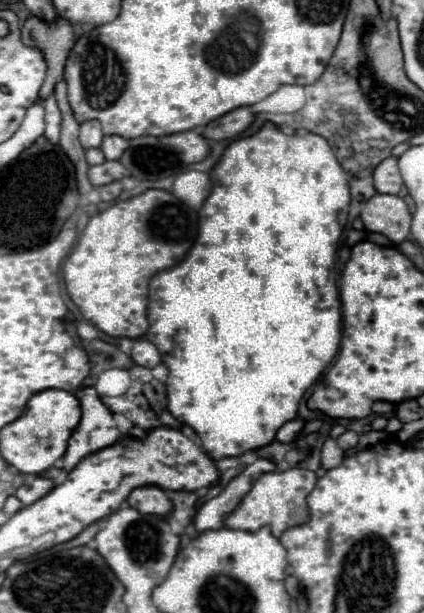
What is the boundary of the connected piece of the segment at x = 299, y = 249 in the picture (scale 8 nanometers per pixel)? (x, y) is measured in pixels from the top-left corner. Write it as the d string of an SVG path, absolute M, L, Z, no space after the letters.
M265 122L265 124L261 126L261 130L255 132L253 136L245 136L245 138L241 138L241 140L231 142L231 144L225 148L225 152L223 152L221 160L217 162L217 166L211 170L211 178L213 178L211 194L207 196L205 204L203 204L201 210L199 210L199 238L197 238L197 242L193 244L193 248L189 250L189 254L185 256L183 262L179 262L179 264L173 266L173 268L167 268L167 270L157 272L157 274L151 278L151 282L149 282L149 306L147 306L149 330L147 330L145 338L157 346L157 350L159 350L161 356L163 356L163 362L165 362L167 368L169 368L169 378L167 378L167 410L169 410L179 422L187 422L187 424L195 430L195 434L199 436L203 448L205 448L213 458L225 458L225 456L241 456L241 454L247 452L247 450L255 450L255 448L259 448L259 446L269 444L269 442L275 438L277 428L279 428L281 424L285 424L285 422L289 422L289 420L293 420L293 418L297 416L299 400L303 398L303 394L307 392L307 388L313 386L313 384L317 382L317 378L323 374L323 370L325 370L327 364L335 358L335 354L337 354L337 350L339 350L341 342L341 302L339 298L337 298L339 294L337 294L337 286L335 278L333 278L333 274L331 274L331 270L333 270L337 240L339 240L339 236L341 236L341 232L344 231L344 227L347 223L347 210L349 210L349 182L347 182L347 176L345 176L343 168L339 166L339 162L337 162L337 158L335 158L335 154L333 154L333 150L331 150L331 146L329 146L329 142L327 142L323 136L313 134L313 132L307 132L307 134L291 134L291 136L289 136L289 134L281 132L273 122Z

